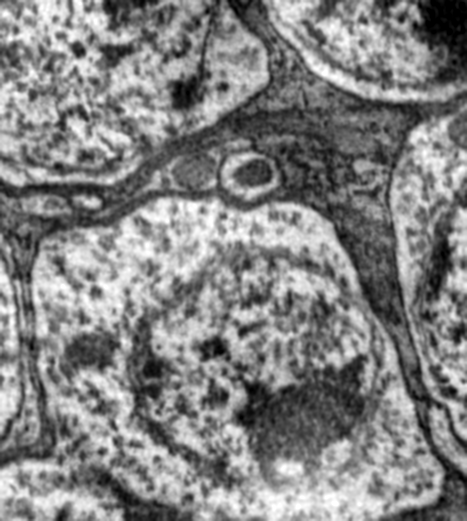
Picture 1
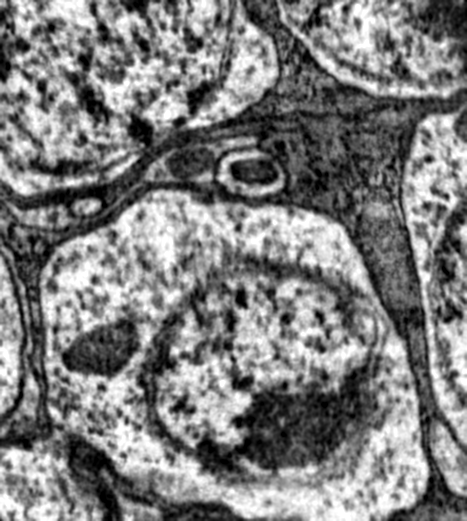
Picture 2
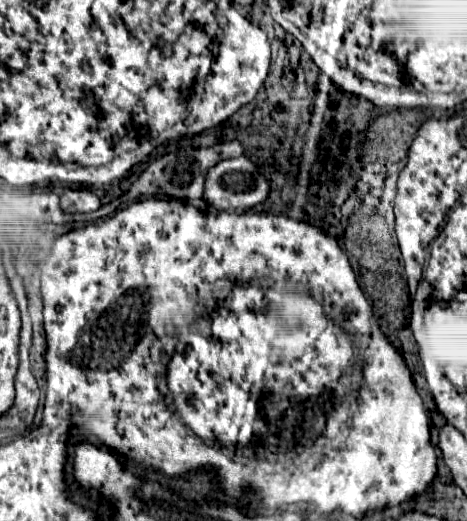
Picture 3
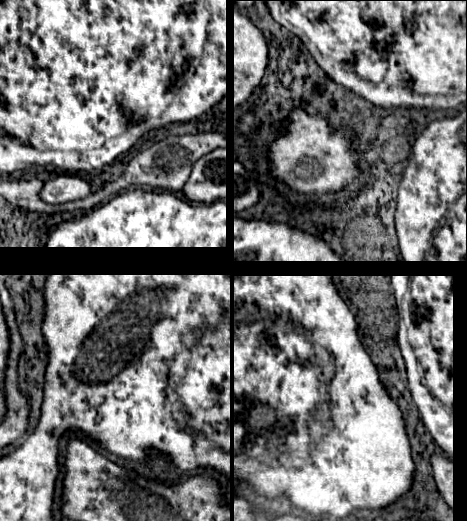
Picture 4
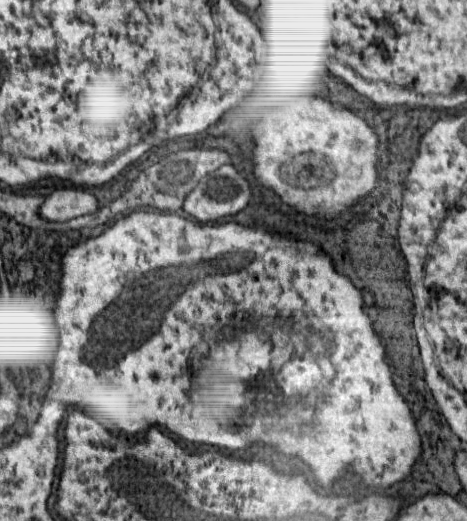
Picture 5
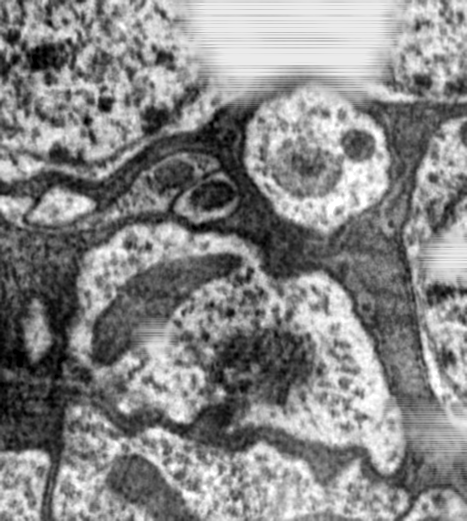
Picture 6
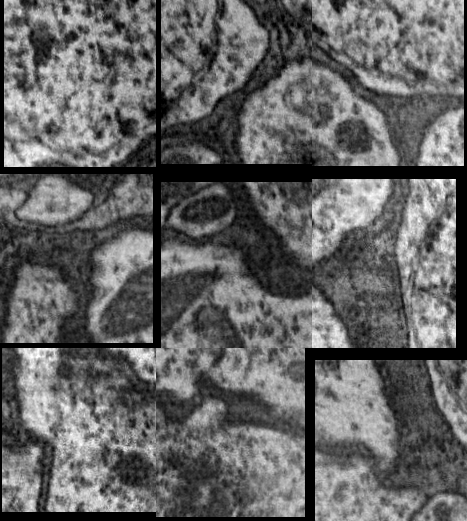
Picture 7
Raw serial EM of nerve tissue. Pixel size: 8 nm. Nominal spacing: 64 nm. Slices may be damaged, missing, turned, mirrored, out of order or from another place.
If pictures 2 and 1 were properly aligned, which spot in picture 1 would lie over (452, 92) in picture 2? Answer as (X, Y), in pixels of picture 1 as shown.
(452, 96)

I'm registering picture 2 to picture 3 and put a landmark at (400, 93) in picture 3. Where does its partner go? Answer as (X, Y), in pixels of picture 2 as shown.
(399, 86)

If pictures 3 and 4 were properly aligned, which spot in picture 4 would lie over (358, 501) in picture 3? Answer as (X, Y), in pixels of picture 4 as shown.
(344, 516)

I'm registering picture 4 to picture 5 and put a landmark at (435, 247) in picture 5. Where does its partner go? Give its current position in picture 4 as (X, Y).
(434, 247)

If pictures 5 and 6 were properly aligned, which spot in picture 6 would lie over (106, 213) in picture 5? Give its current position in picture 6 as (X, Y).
(106, 213)

